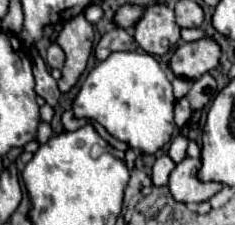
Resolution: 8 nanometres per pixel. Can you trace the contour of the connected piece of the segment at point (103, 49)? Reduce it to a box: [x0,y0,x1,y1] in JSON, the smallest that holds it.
[95,28,137,60]

